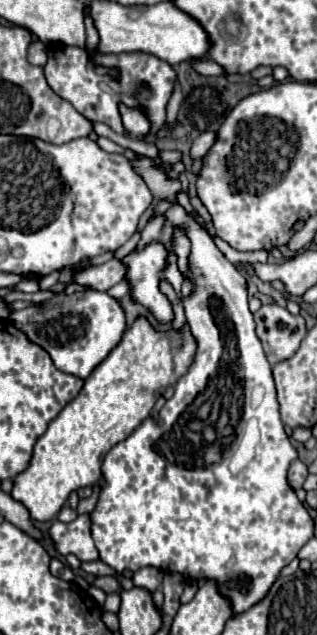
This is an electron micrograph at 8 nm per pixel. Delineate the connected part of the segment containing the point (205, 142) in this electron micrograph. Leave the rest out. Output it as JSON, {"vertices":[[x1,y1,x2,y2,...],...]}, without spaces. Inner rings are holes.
{"vertices":[[204,132,204,134,200,134,194,142,192,142,192,146,190,146,190,158,192,160,198,160,198,158,202,158,208,150,210,150,210,146,214,144,214,132]]}

